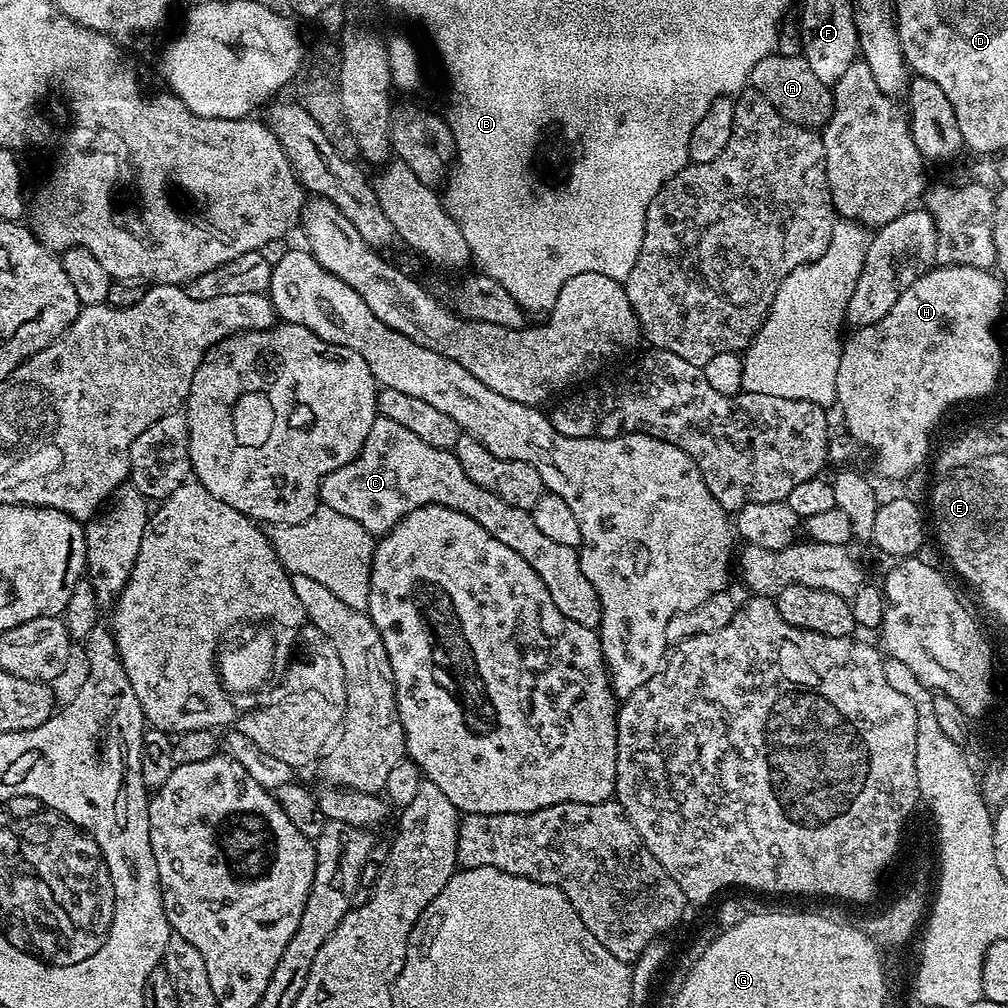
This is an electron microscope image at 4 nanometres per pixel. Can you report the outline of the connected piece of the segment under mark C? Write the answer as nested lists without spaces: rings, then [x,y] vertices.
[[[377,415],[374,426],[370,426],[370,434],[366,434],[366,442],[362,442],[360,453],[346,462],[346,466],[338,466],[338,470],[320,483],[320,503],[330,510],[338,510],[338,514],[346,514],[346,518],[354,518],[354,522],[373,534],[390,531],[401,518],[410,514],[410,510],[418,510],[427,504],[457,508],[462,514],[474,518],[478,526],[490,530],[502,546],[510,546],[510,550],[522,554],[522,558],[534,566],[538,578],[542,578],[546,590],[550,590],[554,606],[558,606],[570,622],[591,629],[599,625],[600,599],[586,574],[582,574],[577,549],[546,538],[546,534],[534,526],[531,512],[518,510],[518,506],[502,502],[498,494],[490,494],[490,490],[482,490],[482,486],[470,482],[455,451],[429,446],[422,442],[422,438],[410,434],[406,426],[390,422],[390,418]]]

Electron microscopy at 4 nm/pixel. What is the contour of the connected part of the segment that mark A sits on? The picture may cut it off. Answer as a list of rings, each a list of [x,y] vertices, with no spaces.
[[[772,53],[762,58],[751,70],[749,87],[766,98],[787,121],[800,128],[821,129],[833,110],[831,87],[815,77],[803,55],[786,56]]]

